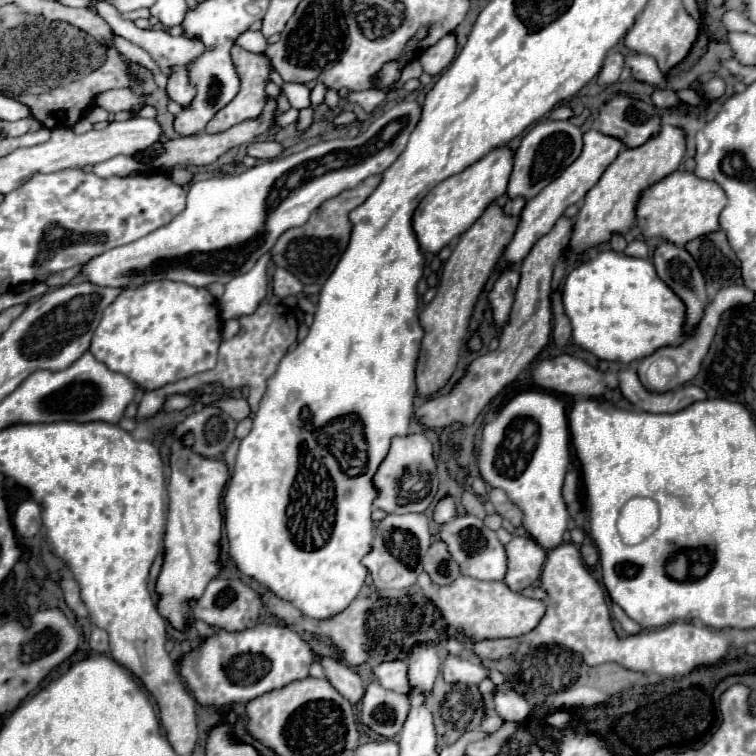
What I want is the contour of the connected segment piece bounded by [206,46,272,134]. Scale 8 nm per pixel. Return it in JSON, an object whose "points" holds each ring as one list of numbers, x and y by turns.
{"points":[[234,46,232,48,232,62,234,62,240,78,242,78,242,88,236,94,236,98,210,120,210,126,206,128,208,134,218,134,218,132,224,132,224,130,228,130,228,128,232,128,232,126,236,126,236,124,240,124,244,120,258,118,262,114,262,108,264,108,266,100,268,100,264,88,266,88,266,84,270,80,270,70,272,70,270,58,266,54,252,54,252,52,248,52,248,50,240,48,240,46]]}

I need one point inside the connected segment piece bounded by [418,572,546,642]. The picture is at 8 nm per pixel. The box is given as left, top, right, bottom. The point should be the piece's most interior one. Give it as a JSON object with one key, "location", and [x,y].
{"location":[481,610]}

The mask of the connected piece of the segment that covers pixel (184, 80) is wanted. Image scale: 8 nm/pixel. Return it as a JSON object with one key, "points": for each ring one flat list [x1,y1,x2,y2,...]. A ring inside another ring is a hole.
{"points":[[174,70,174,74,170,74,170,78,168,78,166,92,180,106,190,104,190,98,194,98,194,86,190,86,188,70]]}

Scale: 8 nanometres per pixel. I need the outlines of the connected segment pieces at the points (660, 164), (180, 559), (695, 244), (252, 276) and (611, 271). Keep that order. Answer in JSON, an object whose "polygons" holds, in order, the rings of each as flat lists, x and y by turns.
{"polygons":[[[662,124,660,132,652,136,648,142,644,142,642,146,622,148,618,158,604,170,600,180,588,190,570,236,570,250,584,252,592,246,608,242,614,232,618,234,628,232,628,228,634,224,634,218,636,218,634,210,636,210,640,192,652,186,654,182,662,180,664,176,672,174,674,170,678,170,682,164,684,152,686,152,684,130,670,124]],[[186,446,170,456,170,506,168,506,168,524,166,524,166,556,164,566,156,582,156,592,162,596,158,602,158,610,170,624,178,630,188,628,190,610,186,610,186,598,198,598,206,588,210,578,216,578,220,572,218,566,218,540,222,530,222,516,220,516,220,498,224,486,230,478,228,468,222,460,216,458,198,458,190,454]],[[716,230,688,242,686,250,692,254,698,268,706,276,708,286,718,290,740,280,740,260,730,248,724,230]],[[264,254,250,272,240,274,238,278,232,278,226,284,226,290,218,300,220,318,240,318,256,312,268,288,268,280,266,280,268,262,270,262,270,254]],[[614,250,598,252,596,258,576,266,562,292,564,314,572,324,572,340,602,360,620,360,630,364,646,358,662,346,684,342,682,302,656,276,648,258,632,258]]]}

